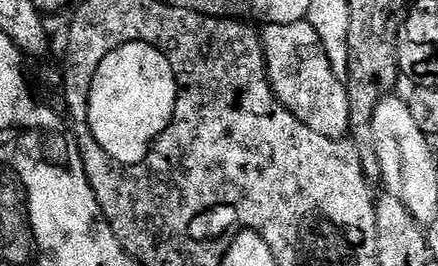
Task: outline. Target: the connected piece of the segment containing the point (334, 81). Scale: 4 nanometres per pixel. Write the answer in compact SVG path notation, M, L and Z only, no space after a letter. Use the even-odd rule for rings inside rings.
M303 20L283 26L267 25L263 30L266 31L261 31L260 41L266 60L266 81L270 83L274 97L312 132L331 140L342 140L350 130L350 97L346 95L343 79L337 78L332 72L322 41L310 23Z

